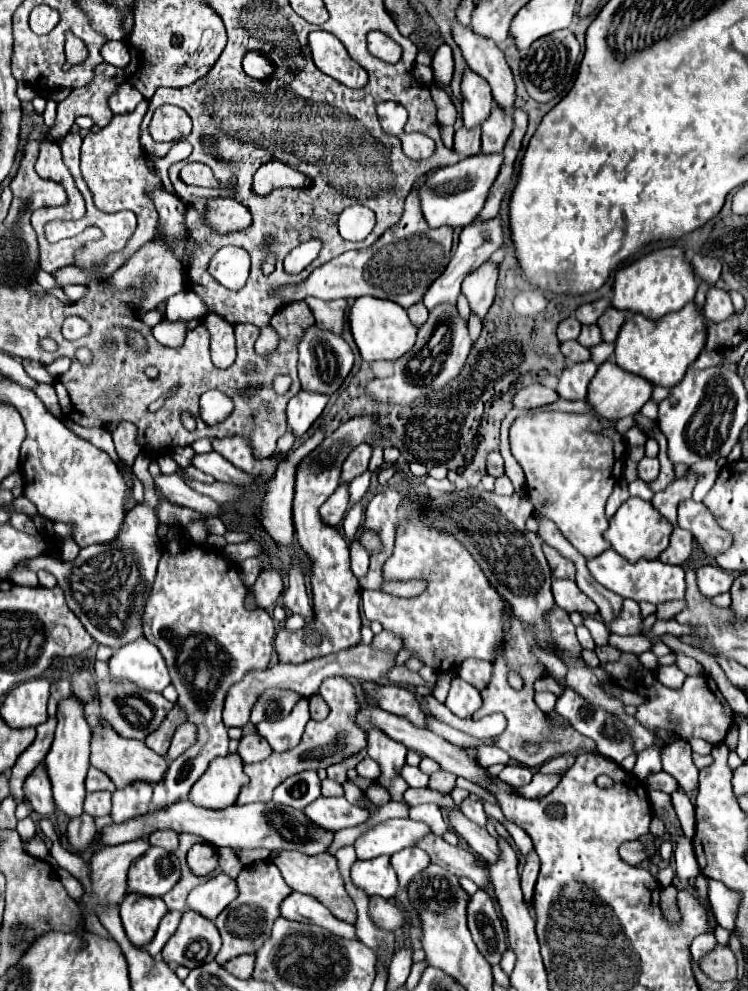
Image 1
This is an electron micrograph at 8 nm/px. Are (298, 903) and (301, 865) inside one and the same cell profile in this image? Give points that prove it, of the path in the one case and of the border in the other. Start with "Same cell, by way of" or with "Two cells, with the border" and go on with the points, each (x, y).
Two cells, with the border (292, 891), (308, 894), (316, 898), (323, 906), (329, 909), (329, 912), (335, 918), (355, 925)

